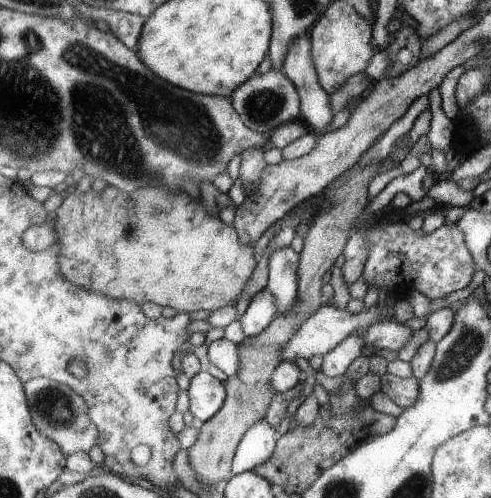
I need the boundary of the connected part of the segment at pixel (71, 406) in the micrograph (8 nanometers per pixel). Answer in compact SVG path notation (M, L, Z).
M46 377L29 380L24 385L34 424L46 438L58 443L66 455L70 456L74 452L90 452L94 446L98 446L97 424L89 414L87 400L78 391L66 383Z

